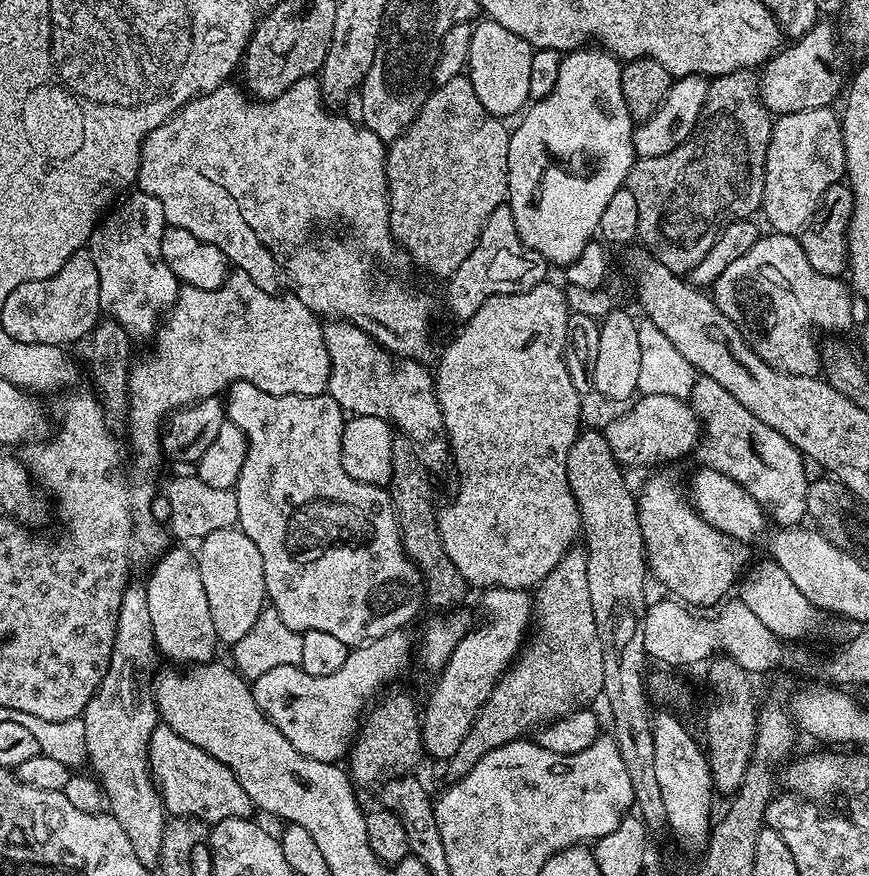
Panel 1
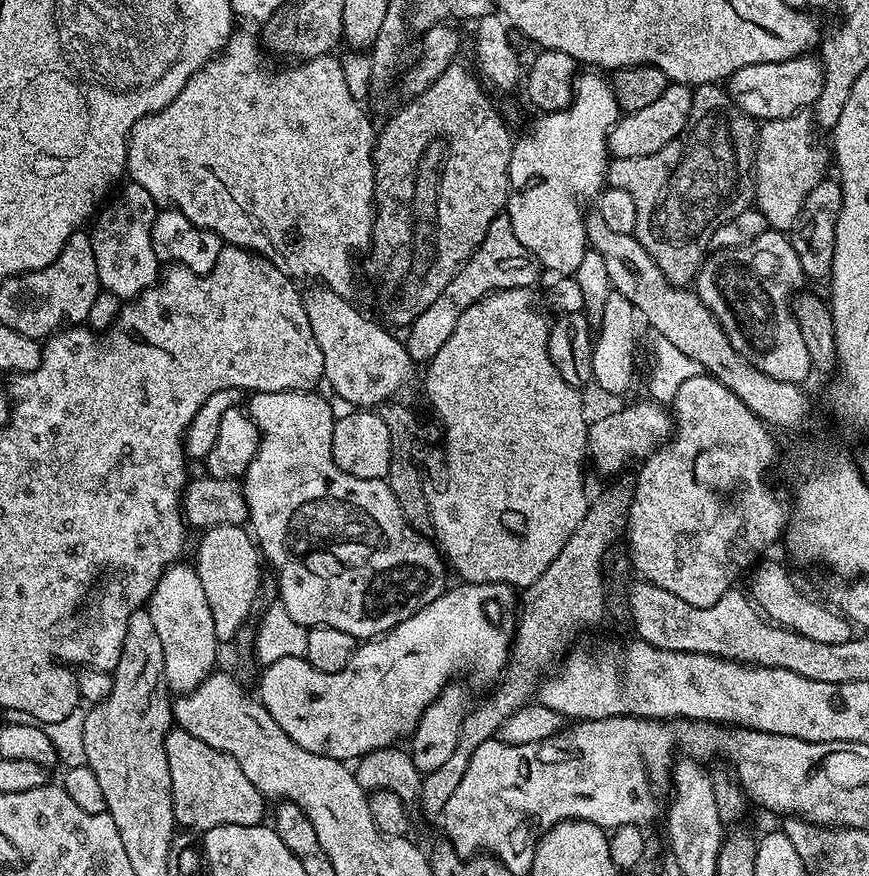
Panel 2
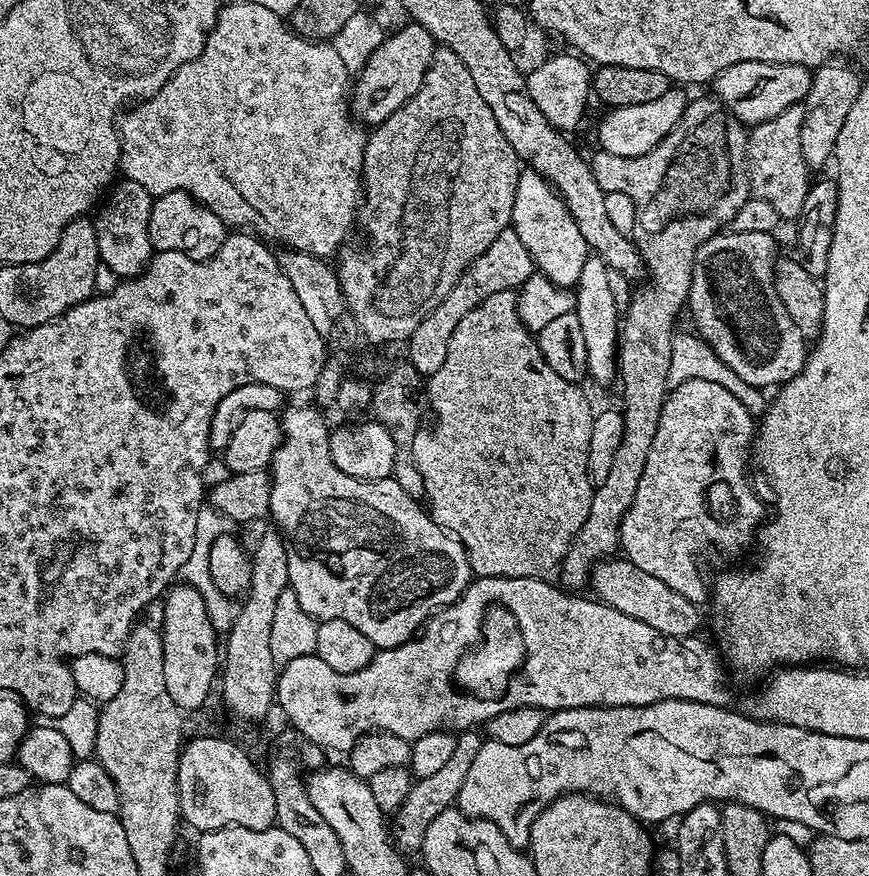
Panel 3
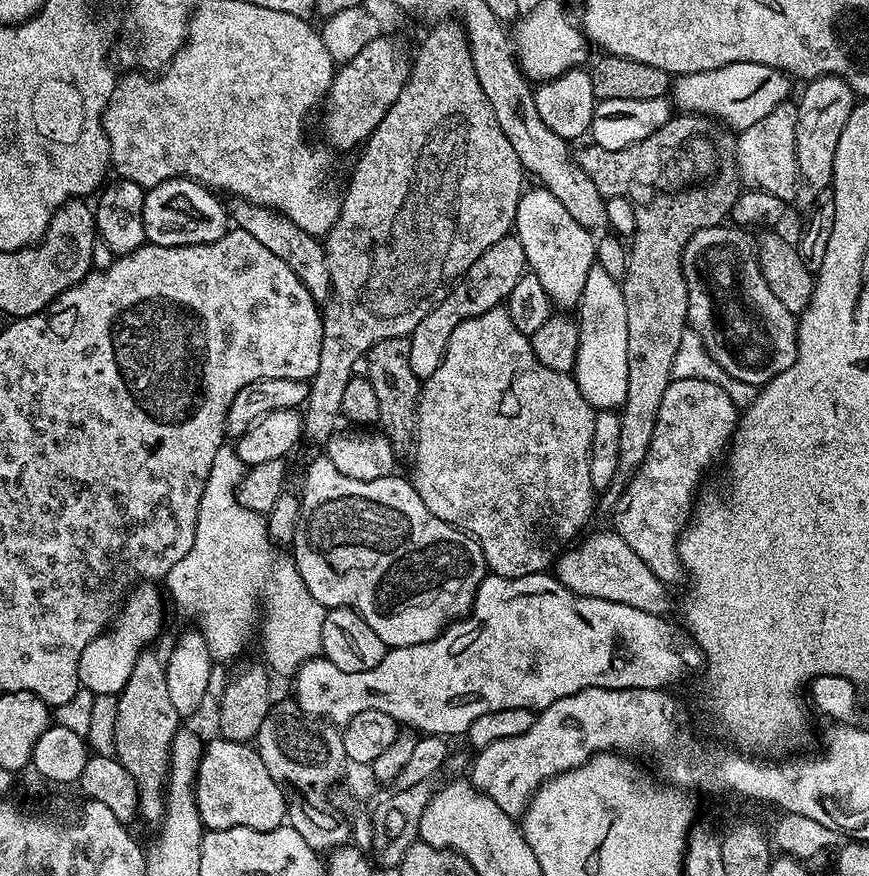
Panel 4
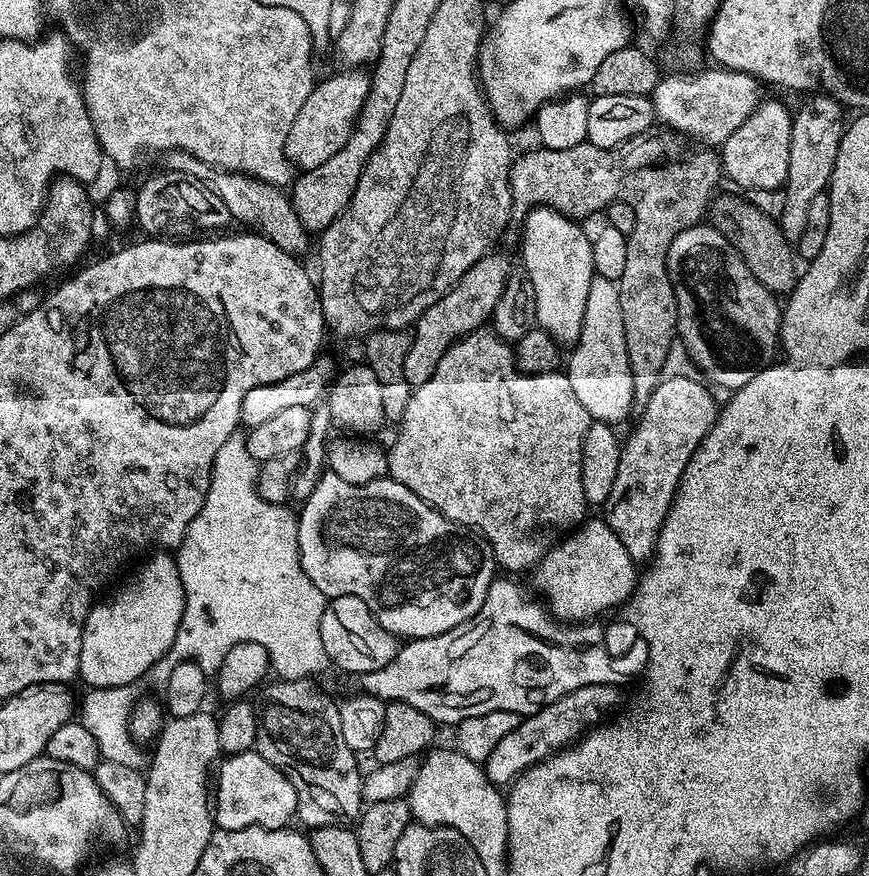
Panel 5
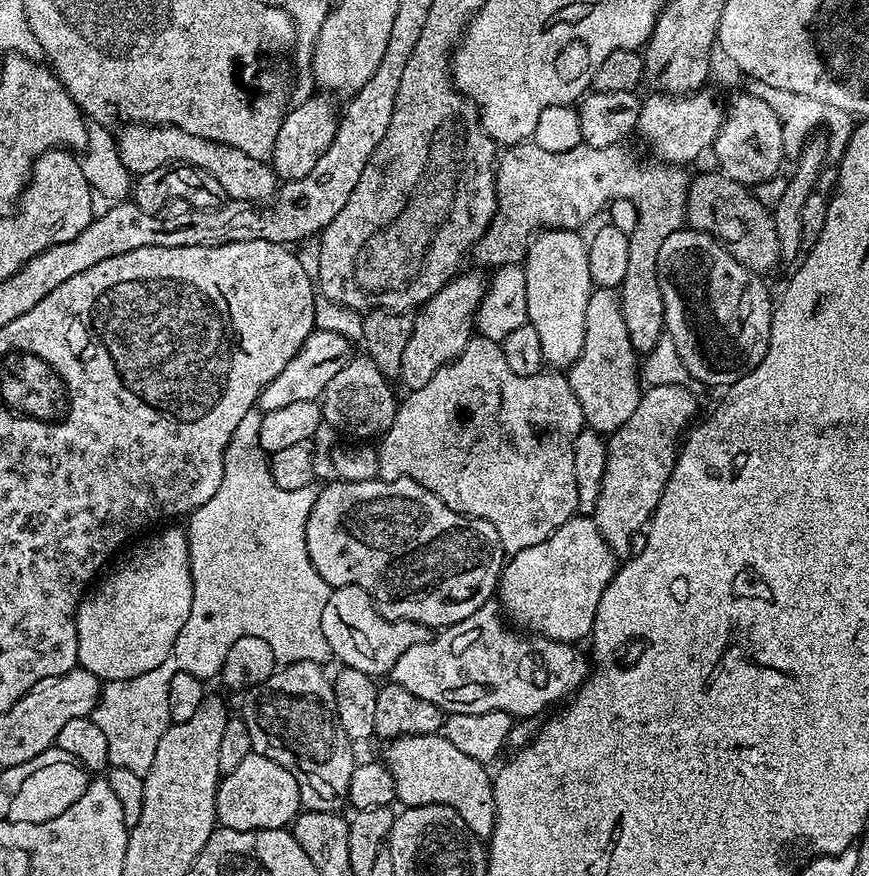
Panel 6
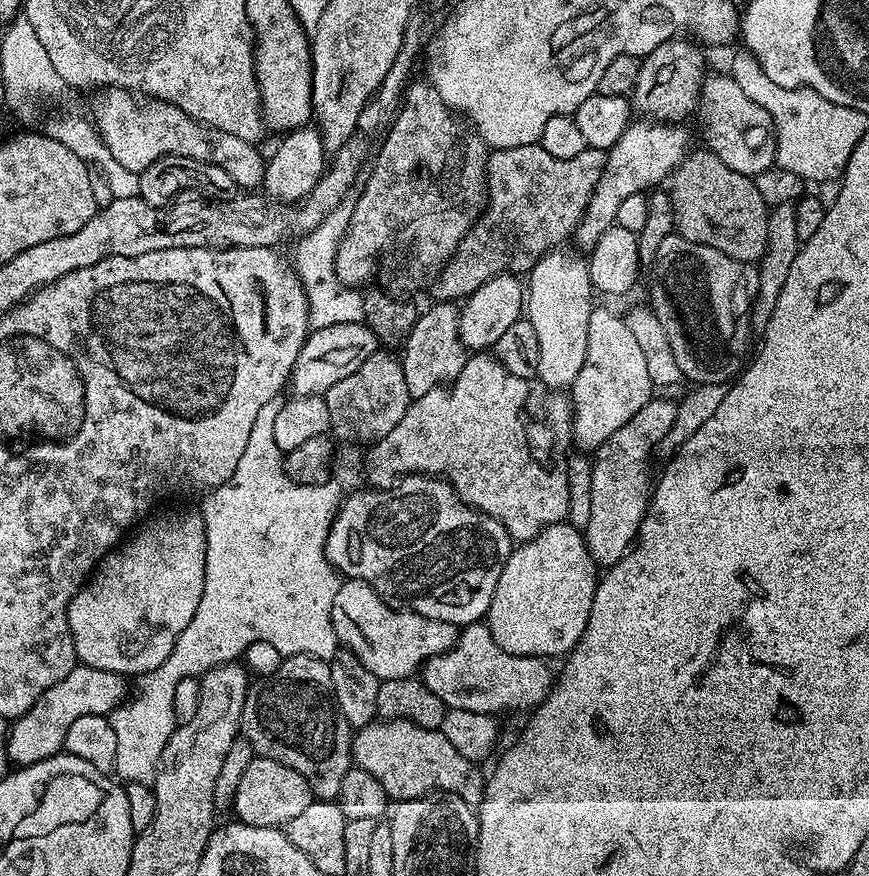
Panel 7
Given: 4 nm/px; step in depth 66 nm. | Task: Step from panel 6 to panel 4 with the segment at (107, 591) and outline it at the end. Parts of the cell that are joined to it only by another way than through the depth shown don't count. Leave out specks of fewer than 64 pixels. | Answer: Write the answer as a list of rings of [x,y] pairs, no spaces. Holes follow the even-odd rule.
[[[144,582],[133,588],[106,631],[98,638],[94,638],[94,642],[90,642],[86,650],[82,650],[78,658],[78,678],[81,688],[92,692],[94,696],[120,695],[140,653],[155,645],[161,635],[160,627],[164,624],[164,600],[156,588],[159,587],[152,582]]]

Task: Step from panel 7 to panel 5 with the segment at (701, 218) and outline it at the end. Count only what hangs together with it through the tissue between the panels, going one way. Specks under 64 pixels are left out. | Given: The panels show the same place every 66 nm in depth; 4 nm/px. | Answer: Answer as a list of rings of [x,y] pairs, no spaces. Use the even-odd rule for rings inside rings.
[[[744,198],[719,199],[714,206],[714,216],[715,212],[718,218],[716,226],[735,246],[758,282],[762,282],[773,294],[782,296],[791,292],[798,279],[796,255],[791,241],[782,234],[779,223],[773,217],[762,214]]]

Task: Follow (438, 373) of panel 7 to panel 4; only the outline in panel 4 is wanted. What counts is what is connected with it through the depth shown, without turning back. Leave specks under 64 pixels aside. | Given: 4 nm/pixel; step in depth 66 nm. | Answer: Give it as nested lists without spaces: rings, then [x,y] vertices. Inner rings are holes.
[[[515,234],[503,236],[498,242],[494,242],[494,246],[490,246],[490,250],[486,250],[486,254],[482,254],[482,258],[478,258],[478,262],[474,262],[474,266],[470,266],[470,270],[466,270],[466,274],[452,285],[447,298],[432,308],[430,314],[426,314],[422,322],[418,322],[412,335],[407,337],[410,346],[410,370],[422,382],[428,380],[430,374],[434,374],[434,370],[438,370],[442,362],[446,342],[450,342],[454,326],[458,326],[458,322],[466,322],[466,318],[484,314],[486,310],[499,307],[501,302],[507,301],[514,286],[518,286],[520,279],[525,276],[527,268],[528,259],[524,247]]]

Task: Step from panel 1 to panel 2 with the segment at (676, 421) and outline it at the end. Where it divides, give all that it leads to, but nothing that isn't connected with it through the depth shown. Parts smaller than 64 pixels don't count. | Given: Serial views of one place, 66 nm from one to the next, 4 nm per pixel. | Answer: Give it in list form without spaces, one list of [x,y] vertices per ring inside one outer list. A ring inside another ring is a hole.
[[[644,398],[641,404],[629,403],[616,414],[609,414],[588,425],[587,459],[600,472],[616,472],[631,460],[643,462],[671,437],[674,420],[665,405]]]

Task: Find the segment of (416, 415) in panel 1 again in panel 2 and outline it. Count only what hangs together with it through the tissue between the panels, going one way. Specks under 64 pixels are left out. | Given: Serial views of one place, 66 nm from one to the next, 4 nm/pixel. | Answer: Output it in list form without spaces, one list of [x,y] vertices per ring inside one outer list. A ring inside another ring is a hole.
[[[317,287],[317,292],[303,293],[306,318],[310,318],[310,330],[314,330],[314,338],[318,342],[318,350],[322,350],[324,359],[323,379],[345,400],[354,404],[360,410],[372,410],[383,406],[393,399],[392,396],[412,376],[414,362],[410,358],[405,341],[396,336],[391,336],[380,324],[375,324],[368,317],[363,316],[349,299],[339,296],[329,288]]]

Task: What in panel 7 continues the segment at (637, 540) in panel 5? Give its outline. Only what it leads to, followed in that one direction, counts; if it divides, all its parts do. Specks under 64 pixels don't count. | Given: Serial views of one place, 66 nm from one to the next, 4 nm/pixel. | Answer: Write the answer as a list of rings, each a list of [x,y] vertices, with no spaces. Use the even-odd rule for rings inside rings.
[[[653,398],[630,418],[630,422],[625,422],[623,426],[618,426],[606,442],[602,442],[600,448],[595,449],[591,457],[592,474],[590,476],[590,522],[582,530],[585,546],[588,547],[589,554],[592,555],[593,562],[601,569],[612,568],[632,547],[639,531],[640,524],[644,520],[644,515],[648,512],[648,503],[652,501],[652,490],[654,487],[654,472],[652,476],[652,460],[656,448],[666,438],[670,426],[674,426],[674,414],[676,413],[677,401],[659,400]]]

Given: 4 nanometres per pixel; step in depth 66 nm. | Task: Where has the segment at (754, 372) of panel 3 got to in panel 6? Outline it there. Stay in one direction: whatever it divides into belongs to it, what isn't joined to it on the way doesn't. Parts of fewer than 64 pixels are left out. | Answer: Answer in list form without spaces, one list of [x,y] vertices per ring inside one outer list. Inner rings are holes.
[[[685,226],[662,242],[662,250],[658,250],[658,282],[664,306],[664,331],[674,340],[678,358],[696,384],[733,384],[766,358],[774,300],[768,297],[768,288],[762,281],[759,275],[732,257],[723,243],[710,233]]]

